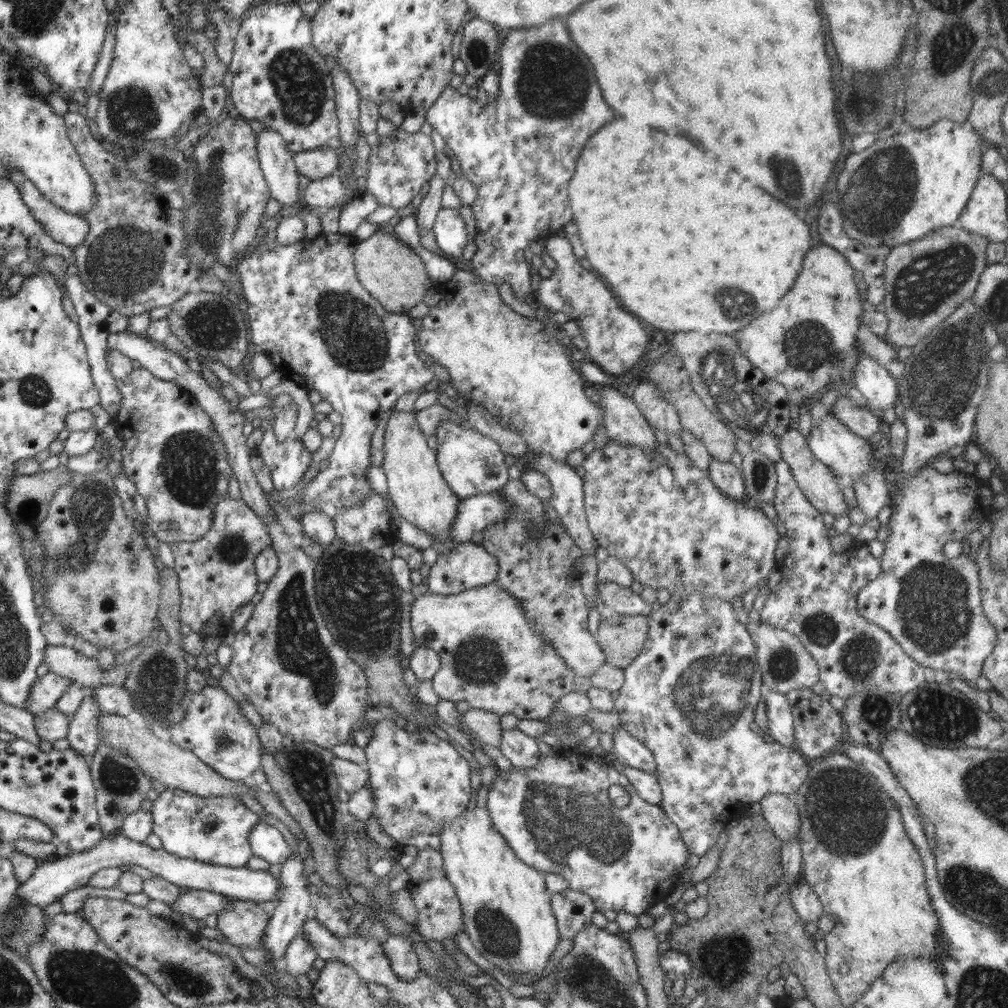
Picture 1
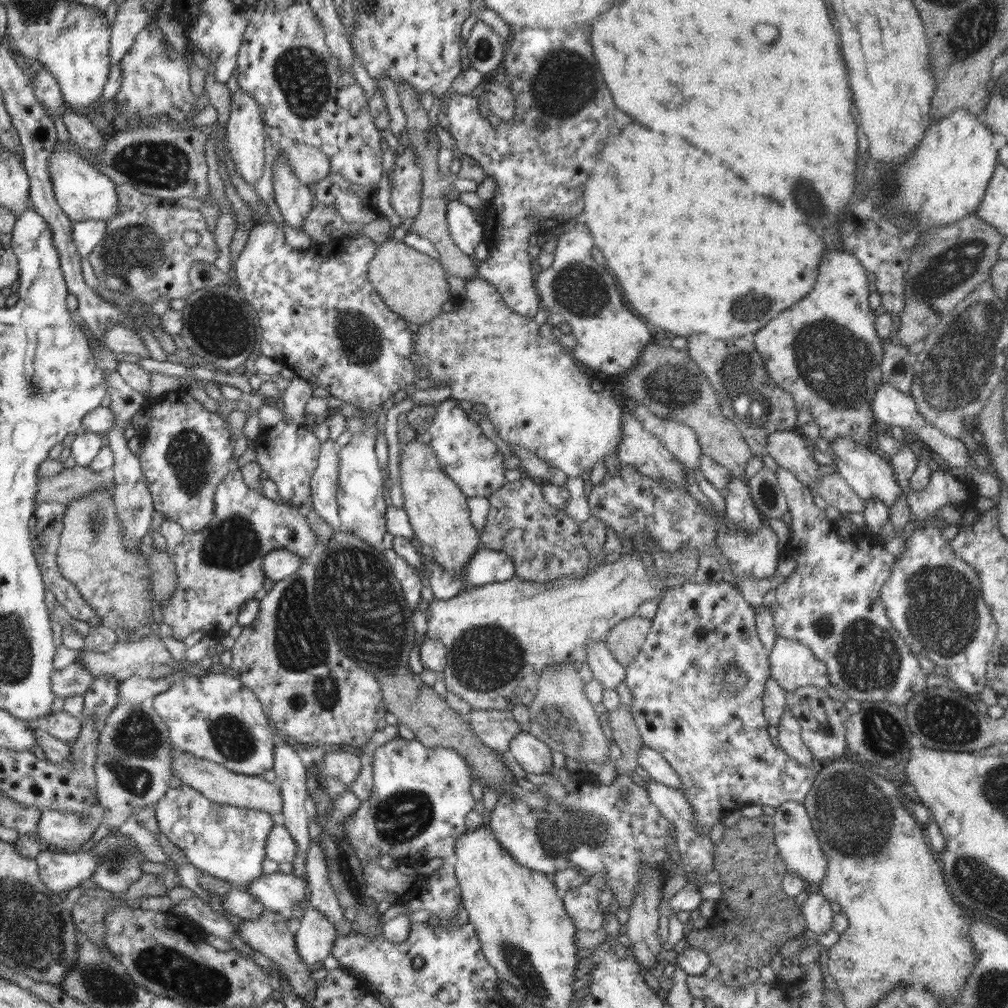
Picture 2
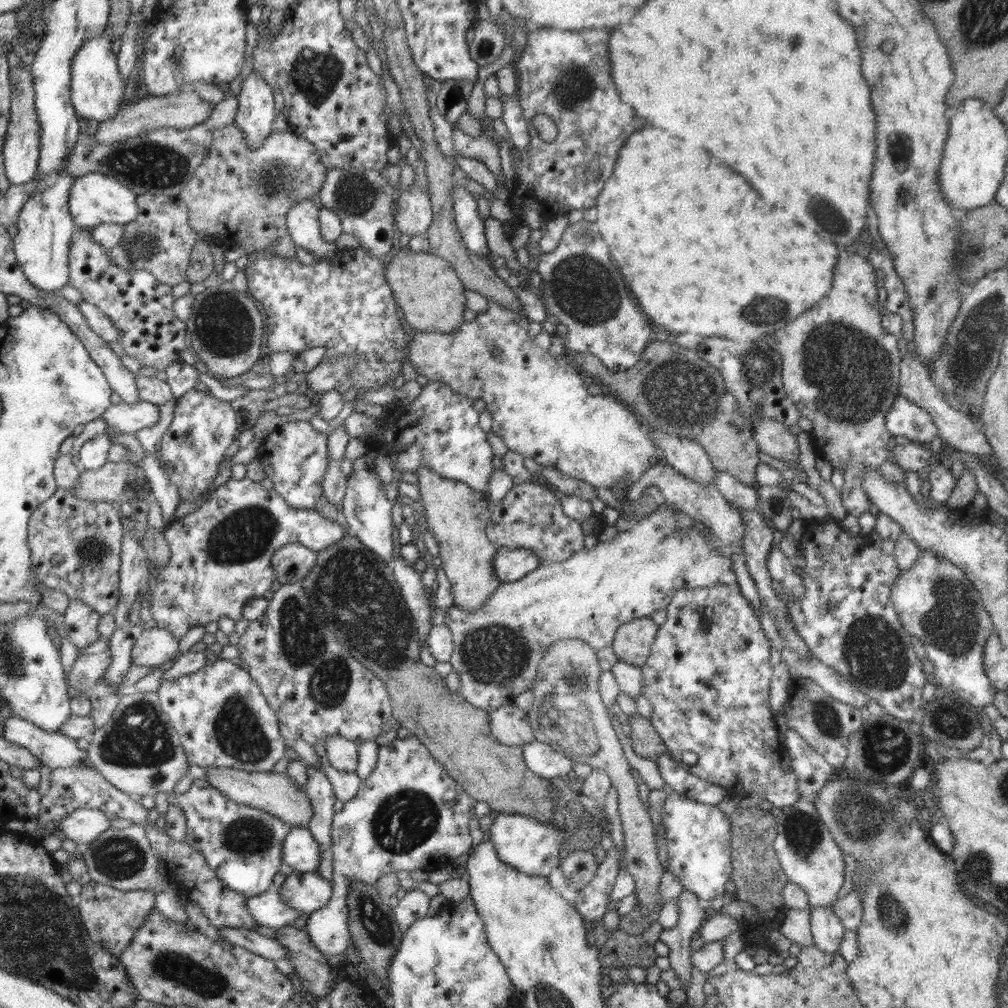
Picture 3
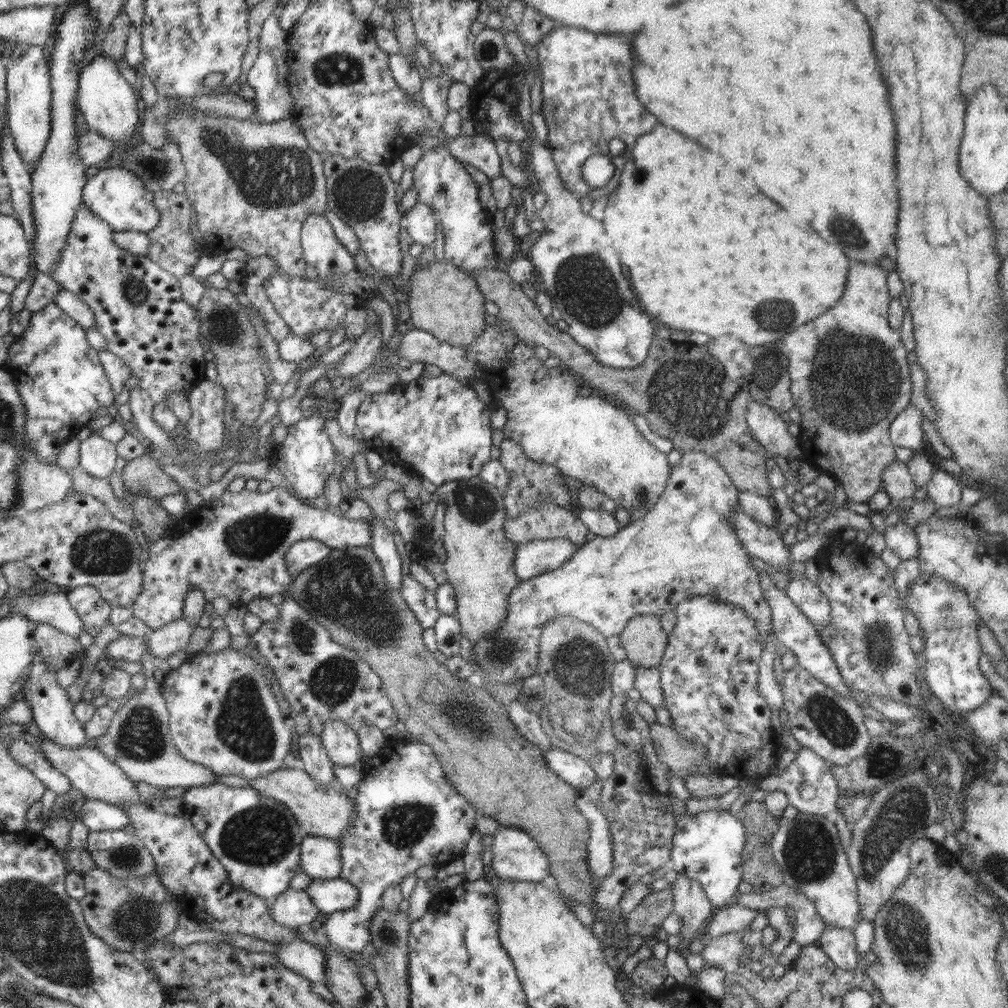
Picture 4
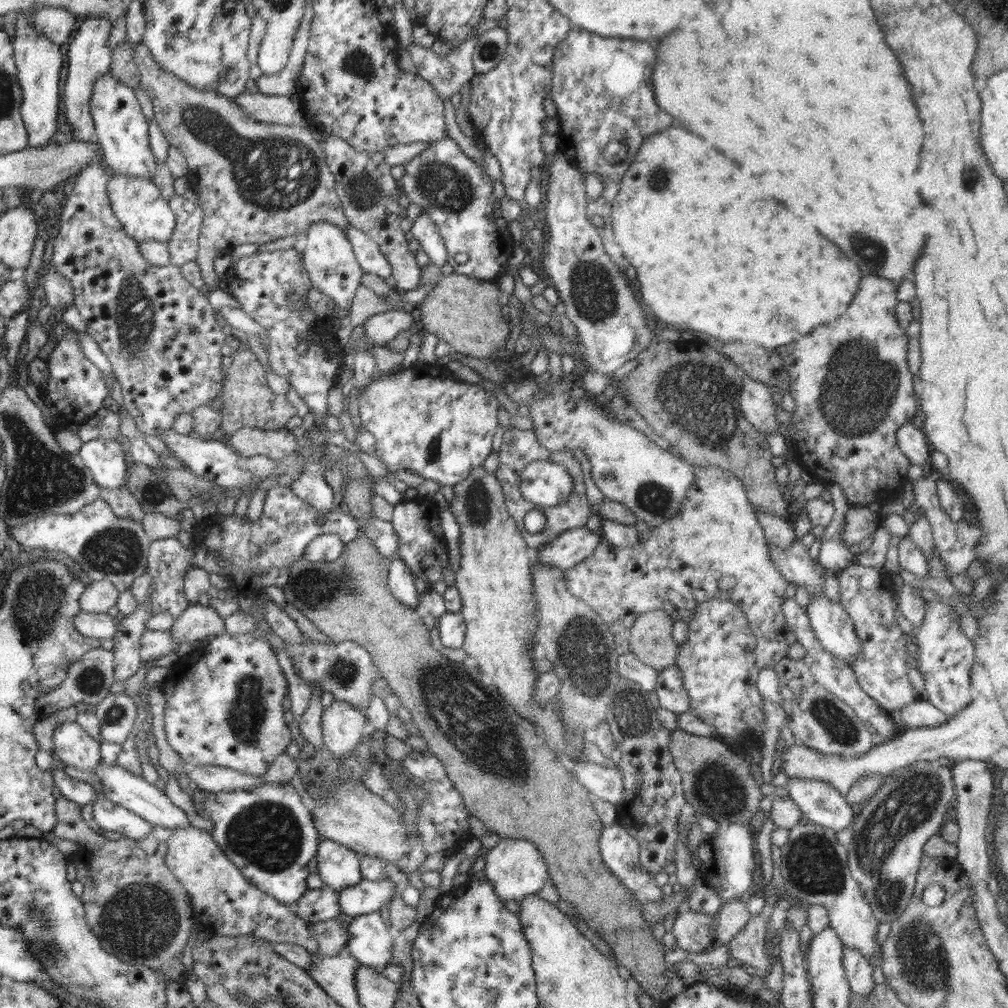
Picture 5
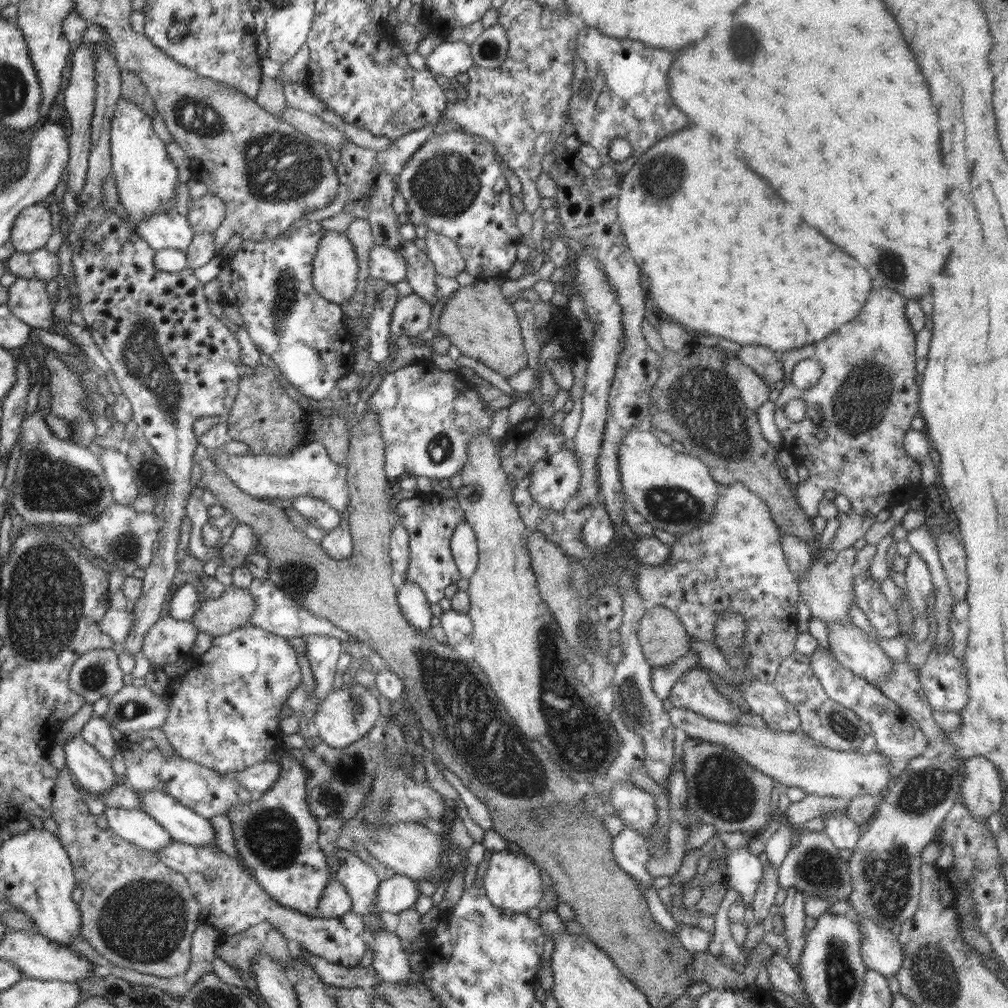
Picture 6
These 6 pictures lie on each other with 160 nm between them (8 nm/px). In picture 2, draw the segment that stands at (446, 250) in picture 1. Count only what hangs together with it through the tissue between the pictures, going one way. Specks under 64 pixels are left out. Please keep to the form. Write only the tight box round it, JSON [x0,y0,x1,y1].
[447,199,485,256]

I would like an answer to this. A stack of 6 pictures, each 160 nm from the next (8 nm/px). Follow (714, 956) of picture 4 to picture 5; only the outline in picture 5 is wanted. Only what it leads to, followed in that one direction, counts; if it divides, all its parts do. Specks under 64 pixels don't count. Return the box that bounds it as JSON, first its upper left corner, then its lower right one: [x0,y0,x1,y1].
[727,914,776,978]

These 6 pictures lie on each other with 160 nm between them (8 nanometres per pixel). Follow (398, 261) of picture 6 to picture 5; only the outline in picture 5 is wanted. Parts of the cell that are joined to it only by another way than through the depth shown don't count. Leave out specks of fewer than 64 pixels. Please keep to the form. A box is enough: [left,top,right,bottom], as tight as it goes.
[343,225,392,280]

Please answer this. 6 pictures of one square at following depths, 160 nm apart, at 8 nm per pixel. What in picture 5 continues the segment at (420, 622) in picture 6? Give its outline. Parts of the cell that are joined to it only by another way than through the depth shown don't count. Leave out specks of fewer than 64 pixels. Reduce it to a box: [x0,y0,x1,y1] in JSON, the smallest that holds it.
[387,554,419,611]

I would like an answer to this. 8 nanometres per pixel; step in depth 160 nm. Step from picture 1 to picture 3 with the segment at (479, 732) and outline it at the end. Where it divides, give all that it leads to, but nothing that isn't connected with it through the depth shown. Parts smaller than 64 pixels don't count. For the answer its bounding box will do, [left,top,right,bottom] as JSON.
[489,701,536,746]

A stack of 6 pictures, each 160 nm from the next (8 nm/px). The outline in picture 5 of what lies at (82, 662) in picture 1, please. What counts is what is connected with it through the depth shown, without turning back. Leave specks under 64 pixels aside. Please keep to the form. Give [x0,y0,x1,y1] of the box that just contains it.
[170,604,224,644]

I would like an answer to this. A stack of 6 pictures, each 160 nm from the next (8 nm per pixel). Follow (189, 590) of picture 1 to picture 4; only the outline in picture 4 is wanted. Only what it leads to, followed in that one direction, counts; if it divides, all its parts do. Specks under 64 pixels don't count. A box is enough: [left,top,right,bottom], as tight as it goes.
[132,487,371,630]

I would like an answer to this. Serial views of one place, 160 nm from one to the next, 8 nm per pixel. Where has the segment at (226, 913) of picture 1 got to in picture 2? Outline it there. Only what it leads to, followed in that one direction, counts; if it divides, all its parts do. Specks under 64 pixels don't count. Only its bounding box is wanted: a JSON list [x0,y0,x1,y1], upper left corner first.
[236,910,317,1004]

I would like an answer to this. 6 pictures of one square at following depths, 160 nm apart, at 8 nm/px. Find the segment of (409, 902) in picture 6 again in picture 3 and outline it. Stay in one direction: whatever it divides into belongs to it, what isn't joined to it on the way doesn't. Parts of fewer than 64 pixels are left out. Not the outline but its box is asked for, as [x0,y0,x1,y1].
[279,871,333,913]

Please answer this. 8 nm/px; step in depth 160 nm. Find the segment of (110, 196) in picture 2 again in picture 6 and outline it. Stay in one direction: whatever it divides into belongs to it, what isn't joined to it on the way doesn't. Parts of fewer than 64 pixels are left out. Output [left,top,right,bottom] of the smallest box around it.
[133,209,195,252]

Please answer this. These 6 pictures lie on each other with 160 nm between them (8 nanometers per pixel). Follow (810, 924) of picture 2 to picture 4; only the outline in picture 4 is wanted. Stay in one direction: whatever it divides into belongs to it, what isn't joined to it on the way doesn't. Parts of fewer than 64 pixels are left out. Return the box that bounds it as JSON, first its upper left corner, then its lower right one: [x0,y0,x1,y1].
[818,925,858,970]

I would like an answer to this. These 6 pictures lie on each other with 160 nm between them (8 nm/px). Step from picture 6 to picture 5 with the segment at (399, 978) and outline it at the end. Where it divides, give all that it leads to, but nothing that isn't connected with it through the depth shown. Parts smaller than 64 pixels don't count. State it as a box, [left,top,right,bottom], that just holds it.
[347,912,396,972]

